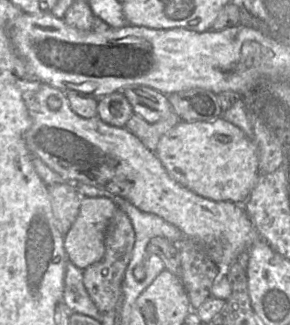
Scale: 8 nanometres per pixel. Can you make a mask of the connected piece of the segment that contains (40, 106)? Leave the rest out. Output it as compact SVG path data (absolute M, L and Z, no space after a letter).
M36 78L20 80L18 87L23 92L32 119L32 126L25 134L28 149L66 182L84 183L104 189L128 200L143 212L161 217L178 227L187 239L202 247L209 258L225 270L242 251L251 248L261 238L242 204L207 199L182 186L168 174L156 153L150 151L126 127L111 126L98 116L91 119L80 117L71 109L67 93Z

